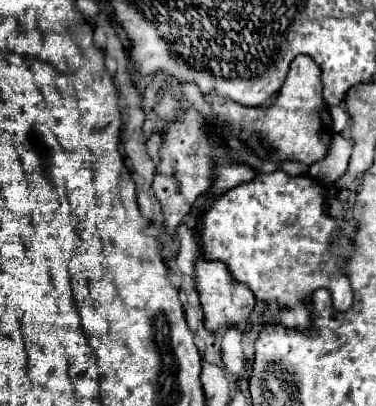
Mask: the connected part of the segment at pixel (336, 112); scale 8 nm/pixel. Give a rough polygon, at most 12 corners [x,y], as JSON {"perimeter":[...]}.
{"perimeter":[[330,107],[334,129],[344,129],[350,117],[344,107]]}

